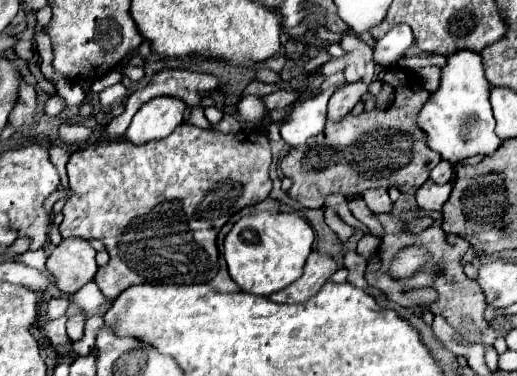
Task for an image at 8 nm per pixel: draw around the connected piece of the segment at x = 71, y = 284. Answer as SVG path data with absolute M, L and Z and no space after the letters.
M66 238L52 250L46 260L46 268L54 276L54 284L64 294L74 294L94 278L98 270L94 256L96 250L88 240Z

